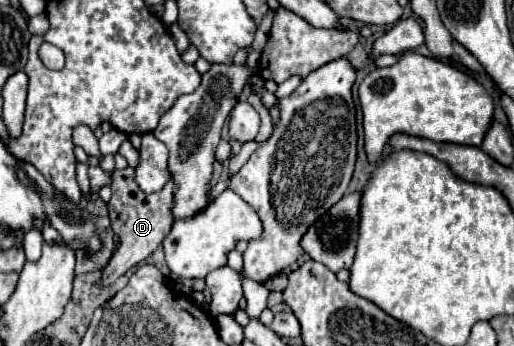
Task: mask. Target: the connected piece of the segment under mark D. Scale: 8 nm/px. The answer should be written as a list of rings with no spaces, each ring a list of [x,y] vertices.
[[[132,167],[114,171],[112,199],[108,203],[108,217],[112,221],[114,233],[120,239],[120,245],[118,245],[116,253],[110,257],[108,265],[104,267],[104,275],[102,275],[104,285],[112,285],[120,275],[124,275],[128,269],[132,269],[140,261],[144,261],[150,253],[156,251],[156,247],[170,233],[170,229],[174,225],[174,217],[172,217],[174,191],[176,191],[176,183],[174,183],[174,179],[170,179],[160,193],[148,195],[148,193],[142,193],[142,189],[138,189]]]

